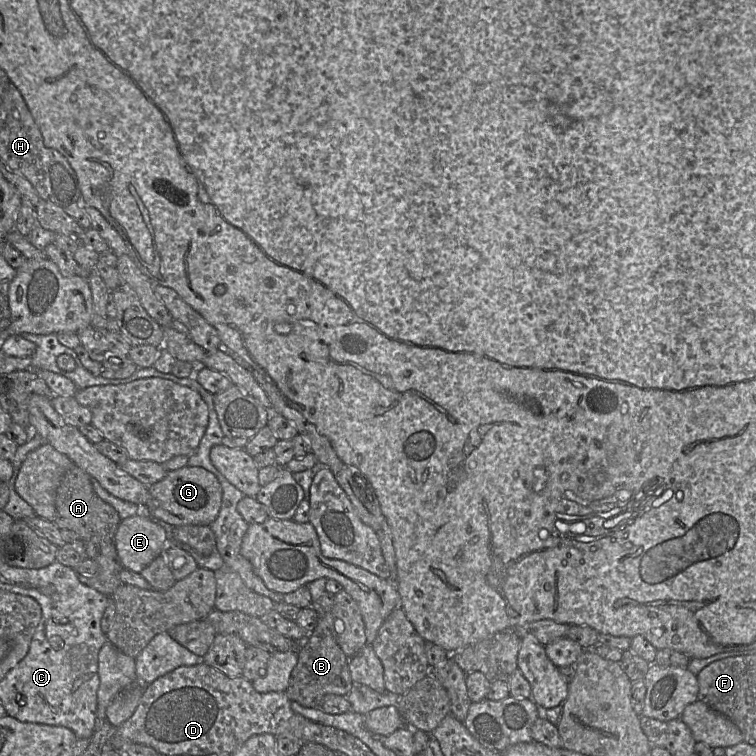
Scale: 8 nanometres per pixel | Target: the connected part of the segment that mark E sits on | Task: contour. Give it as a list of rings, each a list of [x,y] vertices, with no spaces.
[[[146,512],[121,520],[114,543],[123,568],[140,573],[168,545],[166,528]]]

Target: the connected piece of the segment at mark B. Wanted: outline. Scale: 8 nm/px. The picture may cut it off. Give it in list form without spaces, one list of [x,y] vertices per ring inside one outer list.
[[[320,613],[319,621],[314,631],[309,633],[304,642],[298,643],[301,643],[300,649],[298,650],[298,662],[292,671],[290,684],[286,690],[289,699],[306,708],[321,709],[325,696],[334,694],[345,697],[348,695],[354,685],[349,668],[350,659],[345,655],[335,640],[322,613]]]

